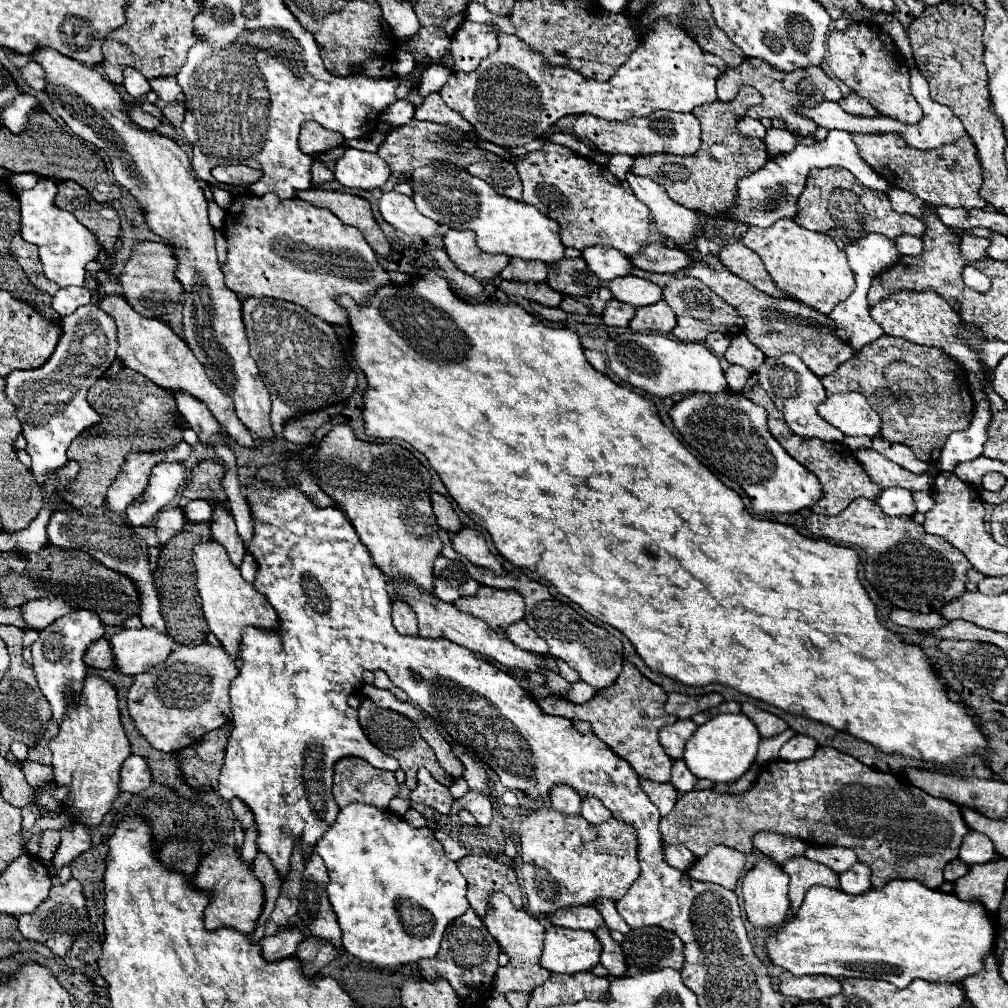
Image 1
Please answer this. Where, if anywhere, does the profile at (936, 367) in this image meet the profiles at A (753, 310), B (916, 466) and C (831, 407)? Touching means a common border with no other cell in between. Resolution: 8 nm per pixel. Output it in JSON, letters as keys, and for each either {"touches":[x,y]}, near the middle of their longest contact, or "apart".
{"A":{"touches":[838,366]},"B":{"touches":[908,447]},"C":{"touches":[866,401]}}

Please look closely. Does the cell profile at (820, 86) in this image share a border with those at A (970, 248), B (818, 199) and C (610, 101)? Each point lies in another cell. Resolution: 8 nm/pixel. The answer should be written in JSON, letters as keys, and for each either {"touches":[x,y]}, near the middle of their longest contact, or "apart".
{"A":"apart","B":"apart","C":{"touches":[715,85]}}

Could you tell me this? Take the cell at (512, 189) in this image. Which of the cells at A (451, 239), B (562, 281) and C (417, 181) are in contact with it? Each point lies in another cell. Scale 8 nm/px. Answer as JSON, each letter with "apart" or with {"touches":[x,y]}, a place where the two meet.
{"A":"apart","B":"apart","C":{"touches":[491,186]}}

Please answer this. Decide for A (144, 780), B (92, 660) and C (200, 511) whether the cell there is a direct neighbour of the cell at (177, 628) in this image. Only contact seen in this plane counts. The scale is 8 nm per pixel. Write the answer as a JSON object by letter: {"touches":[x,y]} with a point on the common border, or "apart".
{"A":"apart","B":"apart","C":{"touches":[198,522]}}

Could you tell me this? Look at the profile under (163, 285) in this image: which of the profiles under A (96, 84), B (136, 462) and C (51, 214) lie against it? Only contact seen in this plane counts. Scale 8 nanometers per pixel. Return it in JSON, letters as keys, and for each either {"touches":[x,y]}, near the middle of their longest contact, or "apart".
{"A":{"touches":[176,266]},"B":"apart","C":"apart"}

